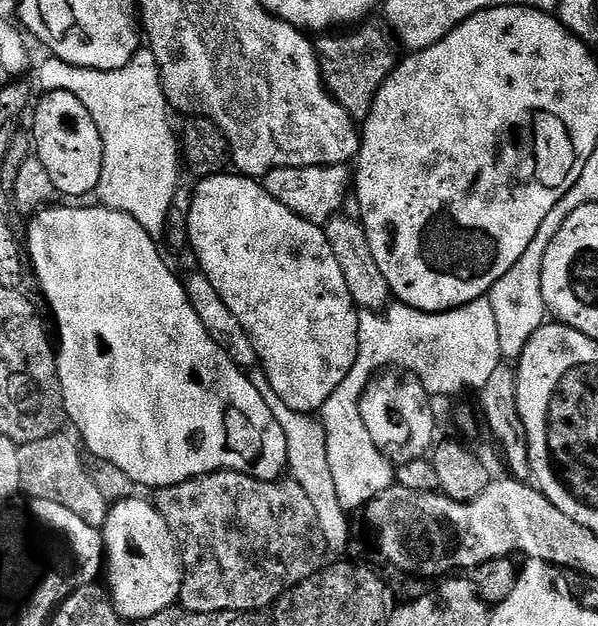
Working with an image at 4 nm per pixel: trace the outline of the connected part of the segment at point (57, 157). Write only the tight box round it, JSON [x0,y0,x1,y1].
[31,89,102,200]

